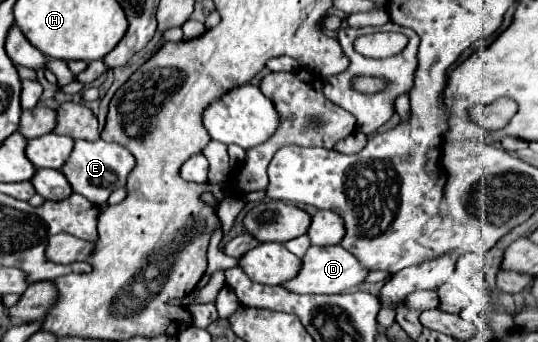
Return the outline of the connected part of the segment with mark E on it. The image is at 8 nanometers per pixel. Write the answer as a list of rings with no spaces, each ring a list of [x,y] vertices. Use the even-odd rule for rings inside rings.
[[[77,140],[75,144],[77,144],[77,148],[73,148],[73,156],[69,156],[69,164],[65,164],[65,168],[61,168],[61,172],[71,182],[73,192],[77,192],[77,194],[85,196],[89,202],[101,206],[107,202],[107,198],[113,190],[125,186],[129,172],[135,168],[135,158],[121,144],[109,144],[105,140],[97,140],[97,142]]]

